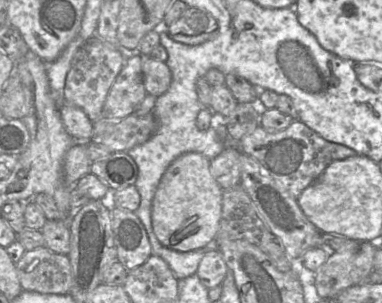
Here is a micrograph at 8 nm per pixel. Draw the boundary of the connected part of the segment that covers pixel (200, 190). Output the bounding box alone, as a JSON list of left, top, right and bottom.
[152,152,222,251]

